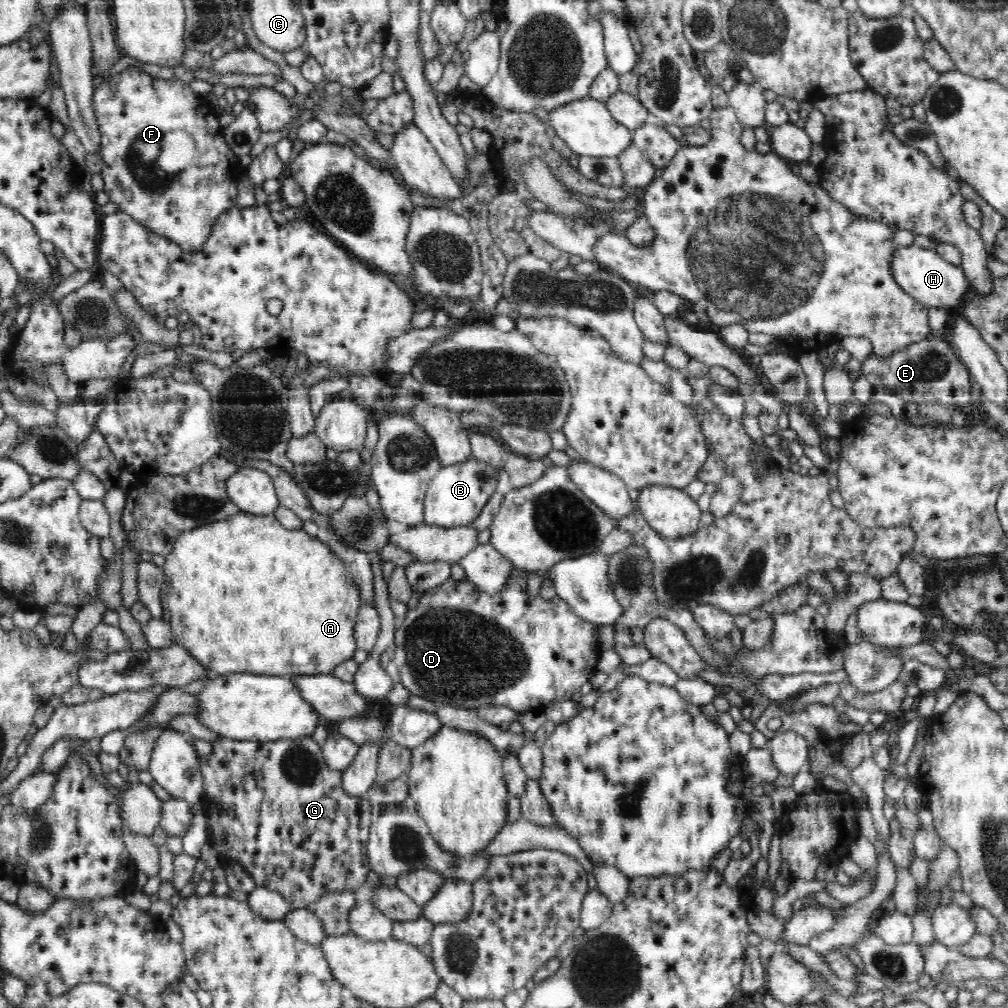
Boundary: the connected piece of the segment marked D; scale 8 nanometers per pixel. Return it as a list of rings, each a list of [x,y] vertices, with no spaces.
[[[517,569],[510,574],[507,581],[507,586],[498,592],[498,595],[486,594],[478,591],[478,588],[469,582],[463,580],[455,582],[452,577],[448,578],[444,584],[438,586],[433,592],[422,594],[417,606],[409,611],[405,616],[402,625],[395,630],[395,657],[393,660],[399,670],[401,683],[404,688],[407,688],[414,696],[422,696],[430,702],[447,704],[452,707],[460,707],[463,709],[480,709],[488,706],[510,707],[516,710],[517,713],[524,713],[524,710],[535,708],[538,711],[538,706],[546,704],[546,702],[568,700],[574,692],[580,691],[580,687],[590,680],[590,676],[596,670],[596,664],[601,652],[600,643],[598,643],[598,627],[600,624],[586,622],[577,614],[572,612],[566,601],[556,596],[551,600],[542,598],[541,594],[531,597],[527,592],[527,575],[528,571]]]

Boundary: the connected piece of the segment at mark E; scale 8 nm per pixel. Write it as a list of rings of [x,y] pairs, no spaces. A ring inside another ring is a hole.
[[[932,334],[916,344],[896,350],[890,356],[868,356],[861,366],[862,374],[875,391],[896,394],[902,400],[916,404],[946,404],[955,409],[973,403],[969,369],[960,360],[959,353],[945,338],[938,340]]]

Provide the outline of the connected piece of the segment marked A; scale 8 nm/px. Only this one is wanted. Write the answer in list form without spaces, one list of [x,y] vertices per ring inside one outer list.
[[[240,512],[230,519],[184,532],[178,536],[172,552],[165,555],[162,570],[166,577],[166,604],[168,604],[169,623],[175,643],[185,648],[192,658],[196,659],[206,670],[209,670],[211,677],[232,674],[232,672],[276,676],[331,674],[338,664],[352,659],[354,652],[356,652],[354,626],[361,607],[361,597],[358,586],[352,578],[352,573],[328,545],[318,541],[316,537],[308,535],[302,529],[289,530],[284,528],[273,515],[255,516]]]

